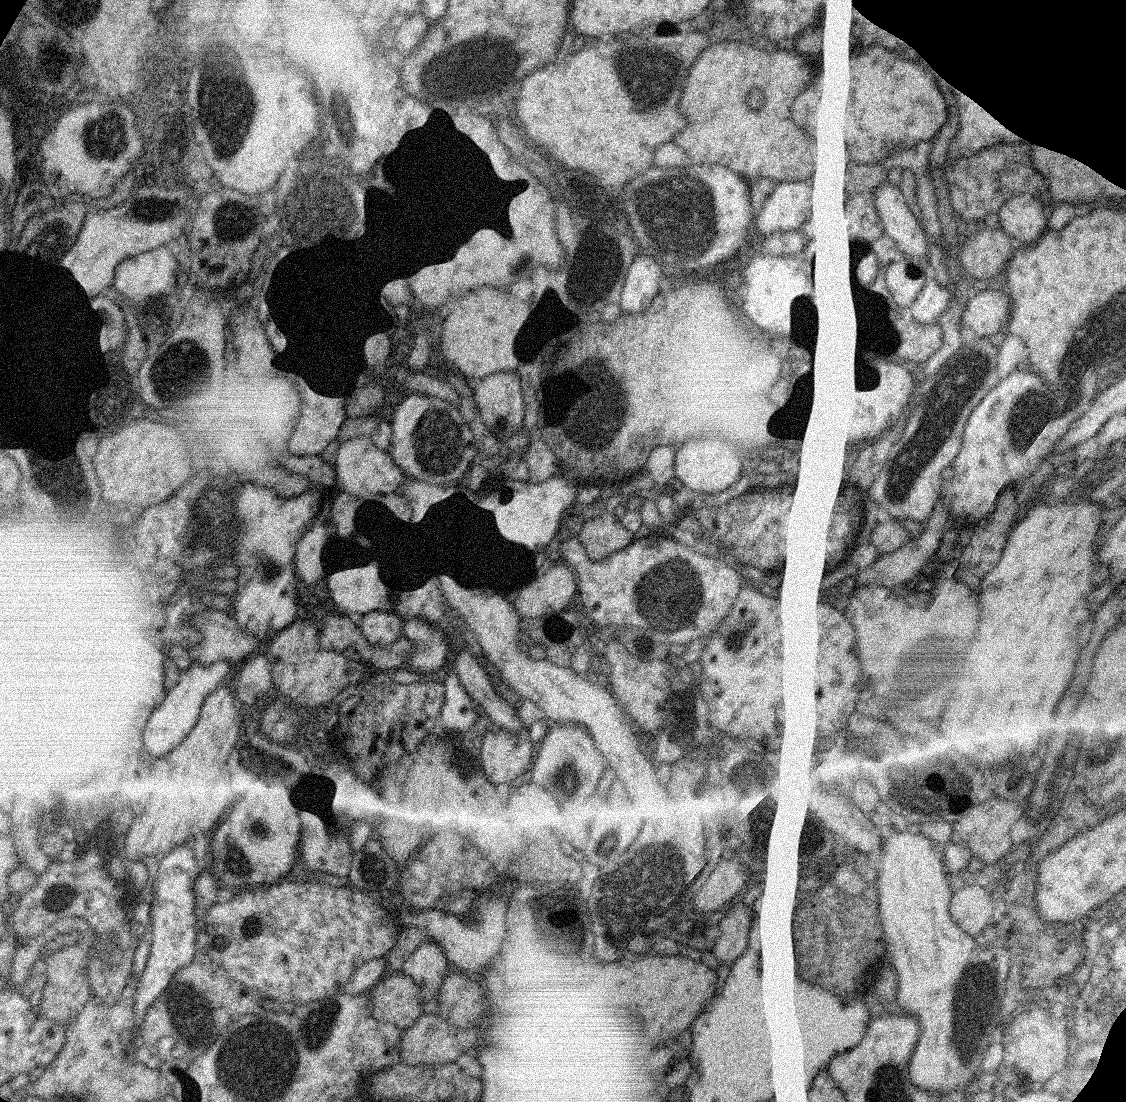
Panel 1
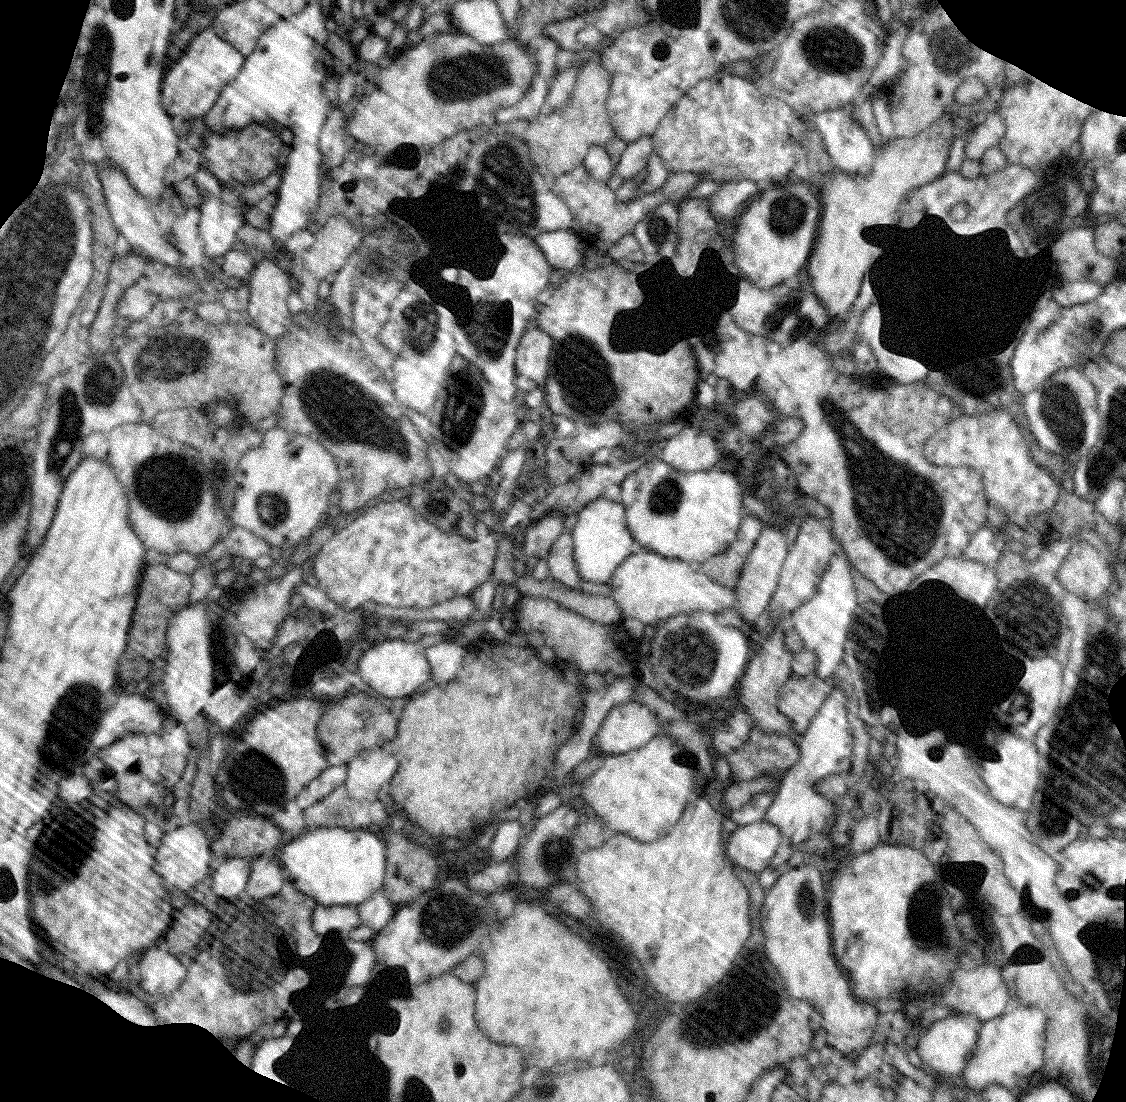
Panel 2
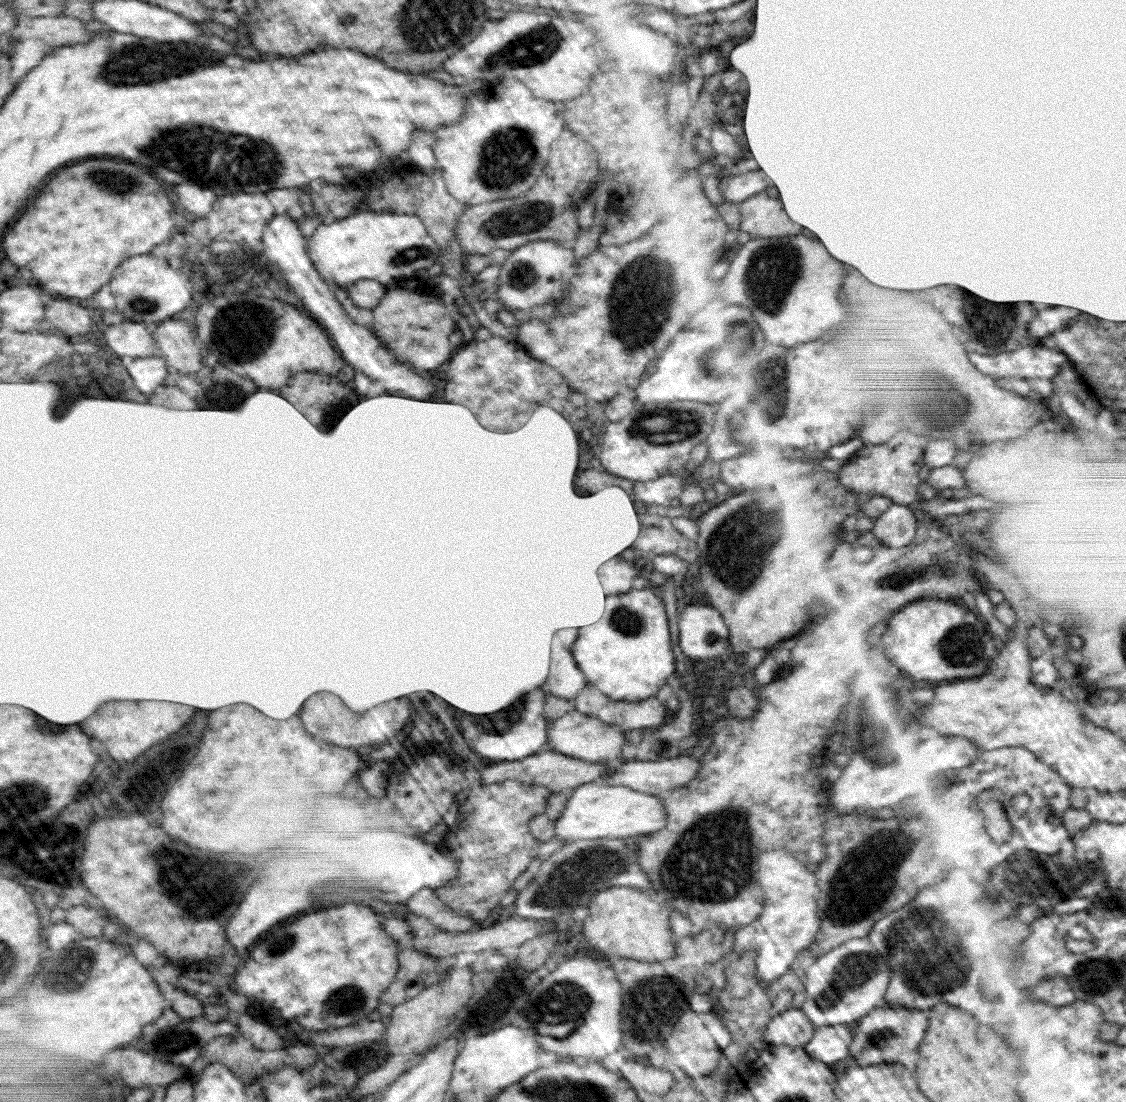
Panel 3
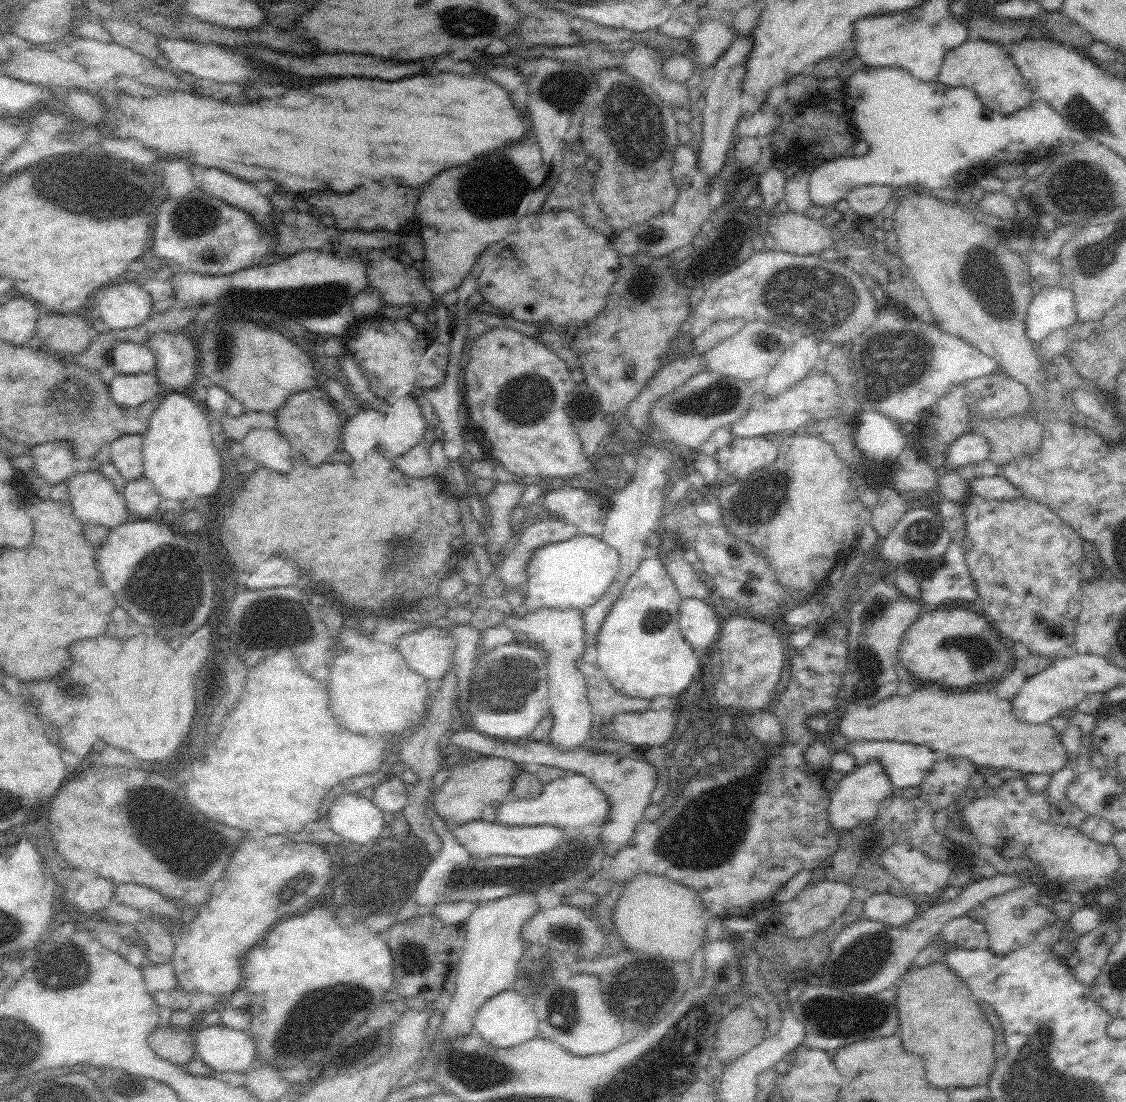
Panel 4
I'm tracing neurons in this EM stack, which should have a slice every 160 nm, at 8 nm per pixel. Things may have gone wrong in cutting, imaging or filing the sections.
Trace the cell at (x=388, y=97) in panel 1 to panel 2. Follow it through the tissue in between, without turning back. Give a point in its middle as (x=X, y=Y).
(x=793, y=917)

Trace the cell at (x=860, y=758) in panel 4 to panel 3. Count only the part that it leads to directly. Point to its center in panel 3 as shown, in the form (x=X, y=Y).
(x=938, y=754)

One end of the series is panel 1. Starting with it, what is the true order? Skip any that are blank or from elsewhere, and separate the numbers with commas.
1, 4, 2, 3

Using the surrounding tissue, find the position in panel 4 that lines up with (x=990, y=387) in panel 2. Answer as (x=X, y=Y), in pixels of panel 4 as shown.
(x=859, y=879)

